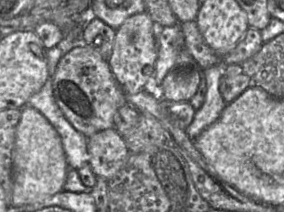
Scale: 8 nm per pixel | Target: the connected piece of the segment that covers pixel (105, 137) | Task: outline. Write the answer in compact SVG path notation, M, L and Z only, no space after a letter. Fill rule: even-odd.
M115 127L93 134L87 139L89 164L96 175L110 181L125 165L130 151Z

